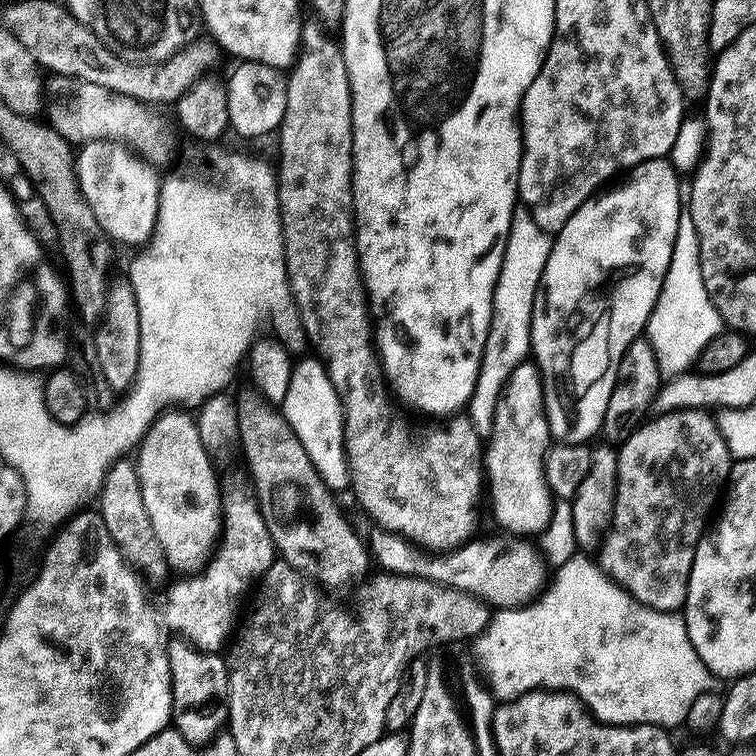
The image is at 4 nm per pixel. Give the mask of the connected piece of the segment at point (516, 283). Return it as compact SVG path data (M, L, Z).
M517 207L515 214L512 215L506 250L496 279L496 289L492 295L492 321L488 327L486 346L480 359L480 364L486 364L486 368L480 368L472 397L468 399L466 405L467 419L471 420L472 424L480 424L480 431L477 434L482 438L487 437L495 429L504 386L510 374L529 355L532 346L532 307L536 301L536 293L541 291L540 279L551 249L552 240L549 233L540 229L527 208Z

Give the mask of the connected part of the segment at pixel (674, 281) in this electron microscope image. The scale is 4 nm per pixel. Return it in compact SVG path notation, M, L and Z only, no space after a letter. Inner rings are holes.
M684 210L680 214L670 266L666 270L666 278L662 282L662 290L656 299L652 317L648 319L646 325L646 339L652 343L661 377L671 378L689 371L700 357L701 350L721 330L720 315L706 295L706 286L702 282L698 234L694 230L694 218L690 218L690 214Z

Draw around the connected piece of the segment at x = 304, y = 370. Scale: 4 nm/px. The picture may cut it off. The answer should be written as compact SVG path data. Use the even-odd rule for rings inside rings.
M315 359L295 361L282 415L294 430L298 442L302 442L306 454L310 454L310 462L314 462L324 485L340 494L350 484L348 458L344 455L344 405L341 393L337 392L328 376L325 361Z

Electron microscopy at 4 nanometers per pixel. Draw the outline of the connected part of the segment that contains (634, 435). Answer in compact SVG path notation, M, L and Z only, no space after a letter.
M684 408L680 412L662 412L651 418L653 420L645 419L619 445L616 490L610 505L612 525L605 536L603 533L598 548L598 567L640 604L657 608L659 612L676 612L683 609L696 548L706 535L708 515L716 499L722 496L722 489L729 483L734 457L728 453L720 427L707 411Z

